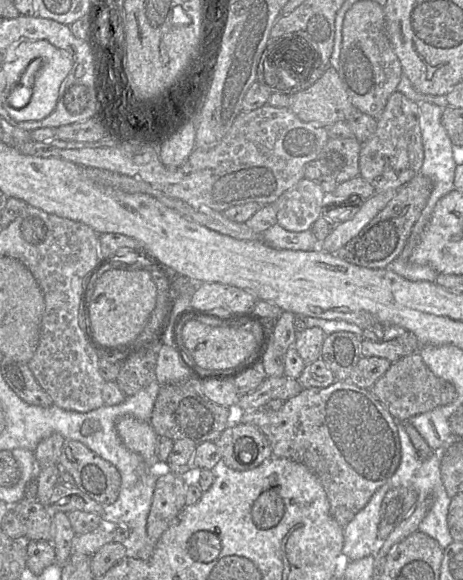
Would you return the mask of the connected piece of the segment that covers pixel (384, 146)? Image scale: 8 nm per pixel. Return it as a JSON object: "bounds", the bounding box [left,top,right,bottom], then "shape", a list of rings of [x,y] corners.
{"bounds":[359,92,424,193],"shape":[[[393,92],[388,98],[384,110],[377,118],[375,133],[361,144],[359,175],[375,188],[376,193],[398,190],[421,170],[424,149],[418,105],[403,93]]]}

